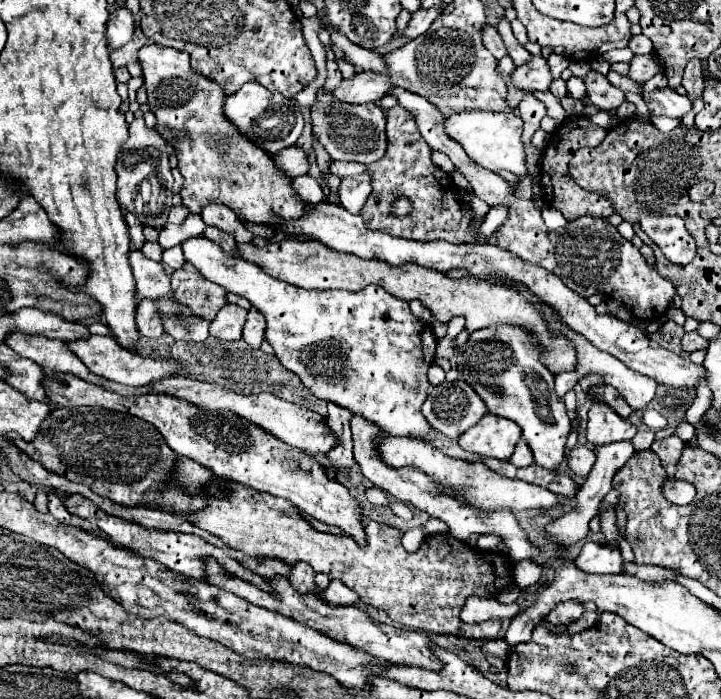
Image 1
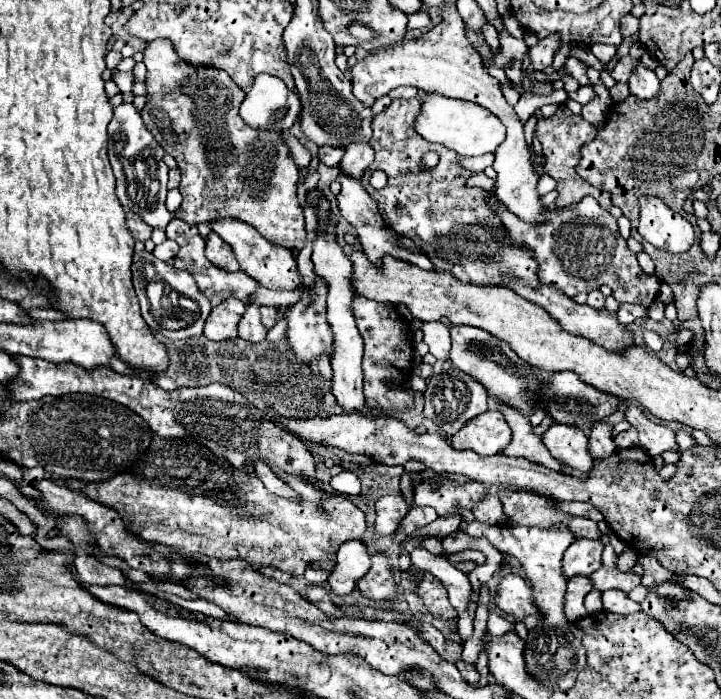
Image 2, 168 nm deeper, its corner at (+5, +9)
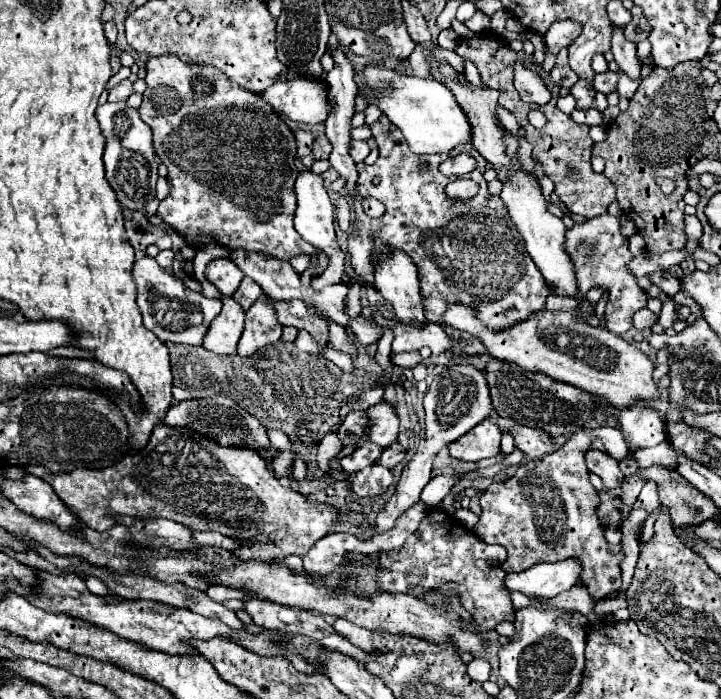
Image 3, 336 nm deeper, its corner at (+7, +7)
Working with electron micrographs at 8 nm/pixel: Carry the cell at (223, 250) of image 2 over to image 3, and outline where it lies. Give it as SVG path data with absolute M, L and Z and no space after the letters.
M217 258L205 268L205 280L211 282L223 296L233 296L243 278L243 272L229 258Z

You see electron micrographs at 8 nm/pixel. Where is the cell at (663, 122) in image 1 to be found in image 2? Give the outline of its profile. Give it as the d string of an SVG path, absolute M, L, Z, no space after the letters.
M581 86L579 90L571 92L569 98L571 98L571 100L577 100L581 106L585 106L587 102L591 102L591 100L595 98L595 90L593 90L591 86Z

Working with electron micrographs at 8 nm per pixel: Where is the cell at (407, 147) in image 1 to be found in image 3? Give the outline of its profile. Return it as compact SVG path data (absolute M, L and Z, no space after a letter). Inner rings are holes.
M381 116L375 124L371 124L371 132L373 138L379 146L379 158L373 166L367 164L357 164L357 196L353 200L353 210L355 210L355 228L359 228L363 234L367 234L375 246L349 246L347 252L351 256L351 266L357 272L357 276L351 282L347 300L345 300L345 312L353 318L359 316L359 288L361 286L375 286L373 282L373 254L381 254L383 248L397 248L401 252L405 252L407 256L411 256L411 260L415 262L417 270L419 270L419 286L421 286L421 296L425 302L425 316L429 322L435 322L439 326L443 326L445 334L453 340L453 348L449 350L453 356L481 356L487 352L487 348L483 346L483 342L467 332L455 330L449 324L443 322L443 314L447 310L447 304L451 302L459 302L465 306L475 308L477 318L491 330L491 332L499 332L499 330L507 330L523 320L527 320L531 314L539 312L545 308L545 298L551 294L545 288L545 280L543 276L539 276L539 268L535 268L535 262L531 260L531 256L527 256L527 250L523 248L523 236L519 234L519 230L515 228L507 206L503 200L499 200L499 196L491 196L487 192L487 182L483 178L487 160L473 148L471 143L458 145L458 152L468 152L477 160L477 170L471 174L465 174L463 178L473 178L475 182L479 182L479 194L469 198L469 200L455 200L449 198L445 194L445 186L453 180L451 176L443 176L439 172L439 164L445 160L445 156L441 154L415 156L409 148L407 142L403 140L403 134L385 118ZM427 164L427 170L421 172L419 166ZM373 176L379 176L381 182L373 184ZM479 178L479 180L477 180ZM365 196L375 196L377 200L381 200L385 204L385 214L381 218L371 220L363 208L361 208L361 200Z

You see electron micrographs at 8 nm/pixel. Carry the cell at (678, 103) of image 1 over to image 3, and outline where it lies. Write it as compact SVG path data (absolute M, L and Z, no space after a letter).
M611 24L613 28L613 36L611 36L611 52L615 56L615 62L619 64L619 68L633 80L641 78L641 66L637 60L637 46L633 42L629 42L623 36L623 28Z

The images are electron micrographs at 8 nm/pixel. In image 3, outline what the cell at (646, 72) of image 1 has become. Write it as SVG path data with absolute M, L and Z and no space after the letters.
M609 70L607 74L605 74L605 72L603 72L603 74L595 74L595 80L593 80L595 86L593 86L593 88L595 88L597 92L601 92L601 94L607 96L607 94L615 92L615 88L617 88L617 78L619 78L619 76L617 76L615 72L611 72L611 70Z

